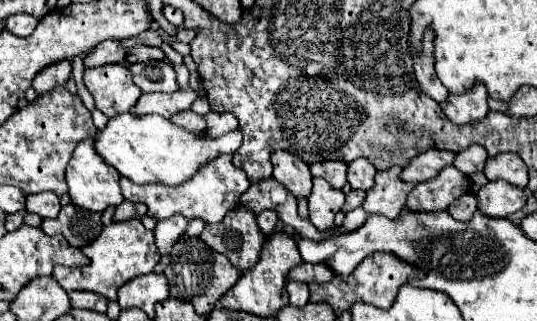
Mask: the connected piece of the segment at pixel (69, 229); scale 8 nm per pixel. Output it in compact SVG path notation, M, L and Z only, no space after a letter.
M62 207L60 215L56 219L44 219L42 221L42 231L46 235L64 235L72 247L86 247L92 243L100 231L102 231L102 213L90 213L80 207Z

